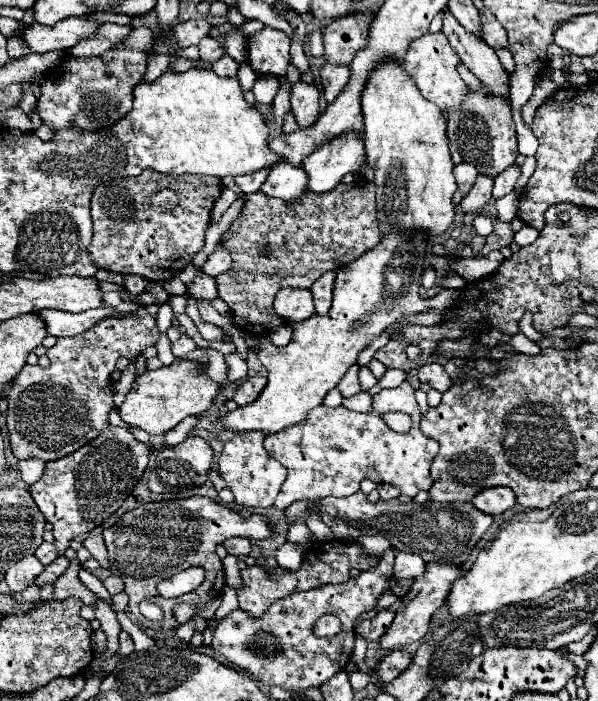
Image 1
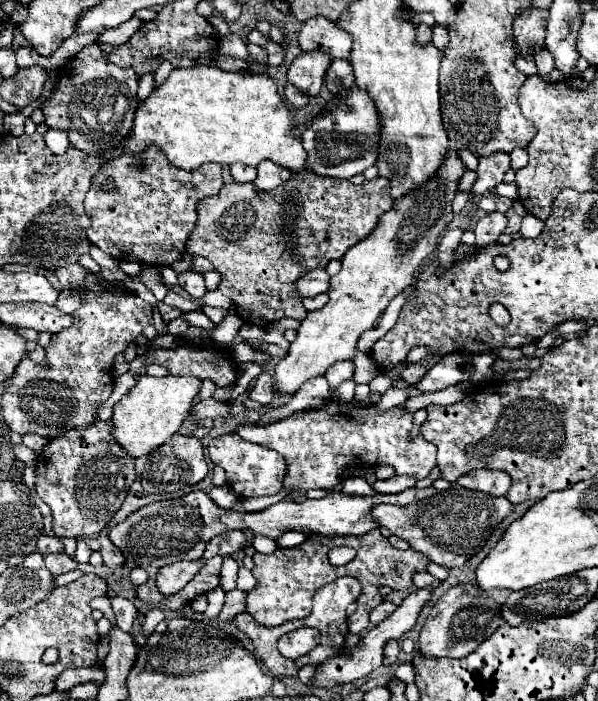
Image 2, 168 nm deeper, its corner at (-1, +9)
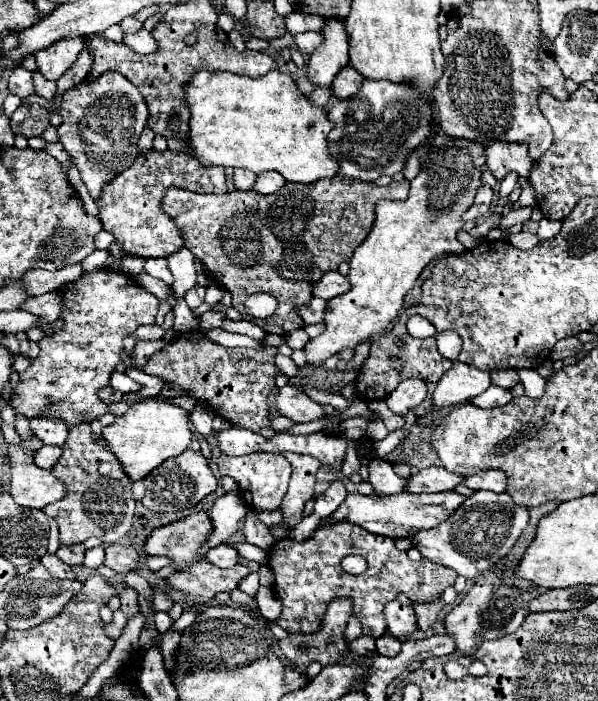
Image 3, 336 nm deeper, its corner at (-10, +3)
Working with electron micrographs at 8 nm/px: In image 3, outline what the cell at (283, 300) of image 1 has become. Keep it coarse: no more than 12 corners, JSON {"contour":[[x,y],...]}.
{"contour":[[328,271],[312,289],[314,297],[334,299],[350,291],[348,279]]}

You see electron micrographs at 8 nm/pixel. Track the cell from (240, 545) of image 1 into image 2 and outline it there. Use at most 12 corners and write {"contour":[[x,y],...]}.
{"contour":[[227,531],[209,541],[203,559],[233,555],[245,547],[243,531]]}

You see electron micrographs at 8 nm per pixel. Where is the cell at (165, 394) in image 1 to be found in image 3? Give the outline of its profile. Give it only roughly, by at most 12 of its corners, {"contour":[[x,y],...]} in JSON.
{"contour":[[144,399],[102,437],[130,481],[192,441],[188,413]]}

